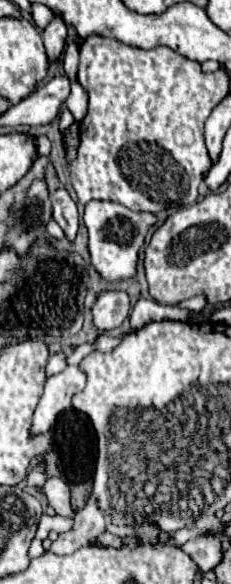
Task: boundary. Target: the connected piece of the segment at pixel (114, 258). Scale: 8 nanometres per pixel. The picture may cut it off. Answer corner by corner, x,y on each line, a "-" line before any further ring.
92,200
84,210
84,224
88,228
88,248
92,256
92,266
110,282
132,278
136,274
138,250
144,244
148,228
156,222
156,216
150,212
132,212
122,204

